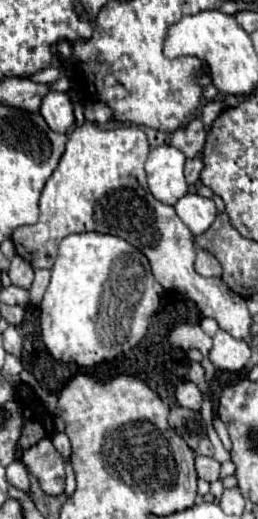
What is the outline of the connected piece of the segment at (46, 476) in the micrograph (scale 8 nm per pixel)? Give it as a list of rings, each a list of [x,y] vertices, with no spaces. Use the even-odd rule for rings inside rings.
[[[40,439],[36,445],[24,451],[22,459],[28,471],[32,471],[38,477],[42,489],[48,495],[60,495],[64,491],[64,459],[54,449],[50,439]]]

